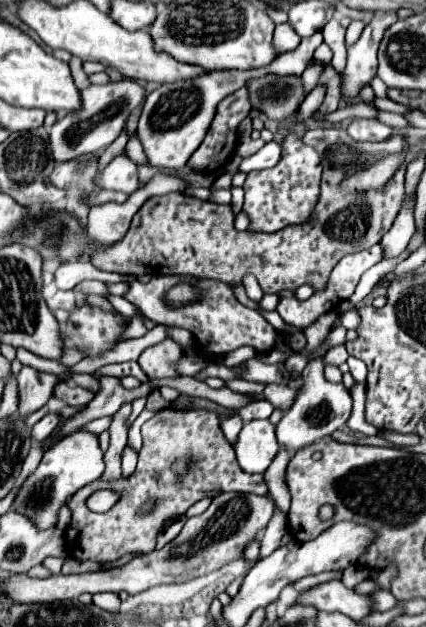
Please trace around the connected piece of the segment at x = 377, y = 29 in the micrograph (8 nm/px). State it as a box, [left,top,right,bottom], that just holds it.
[341,16,397,102]

